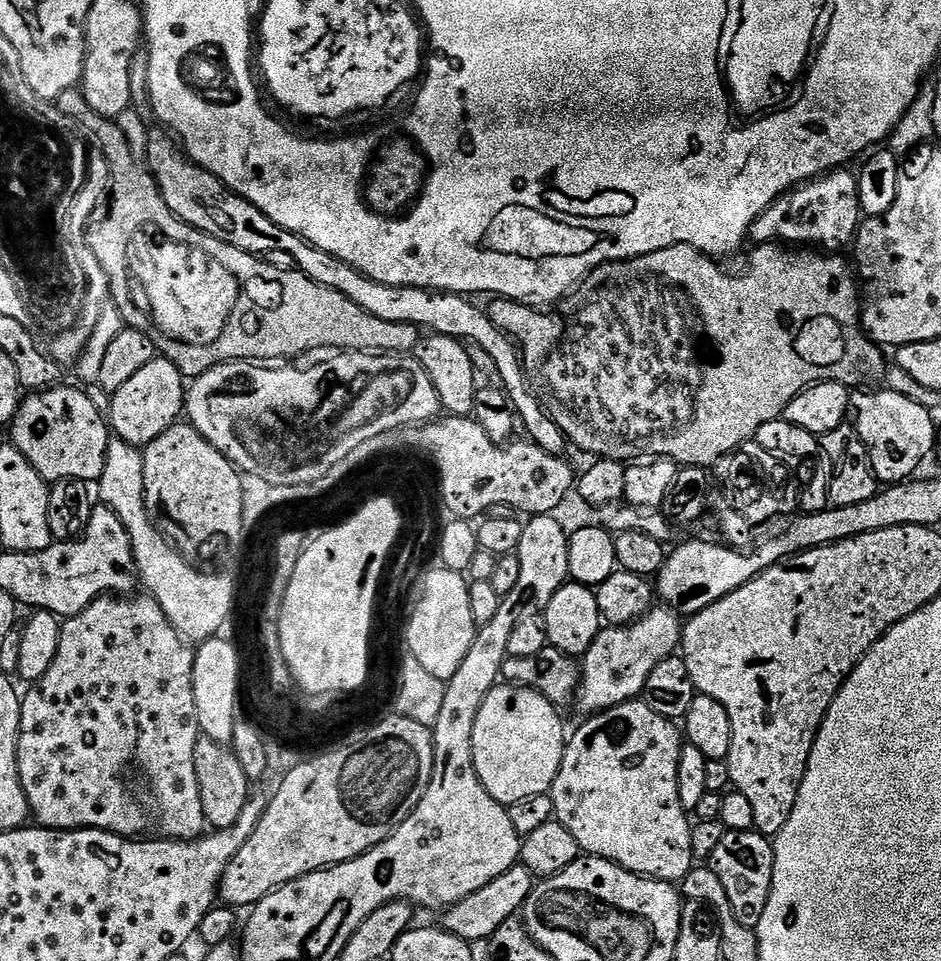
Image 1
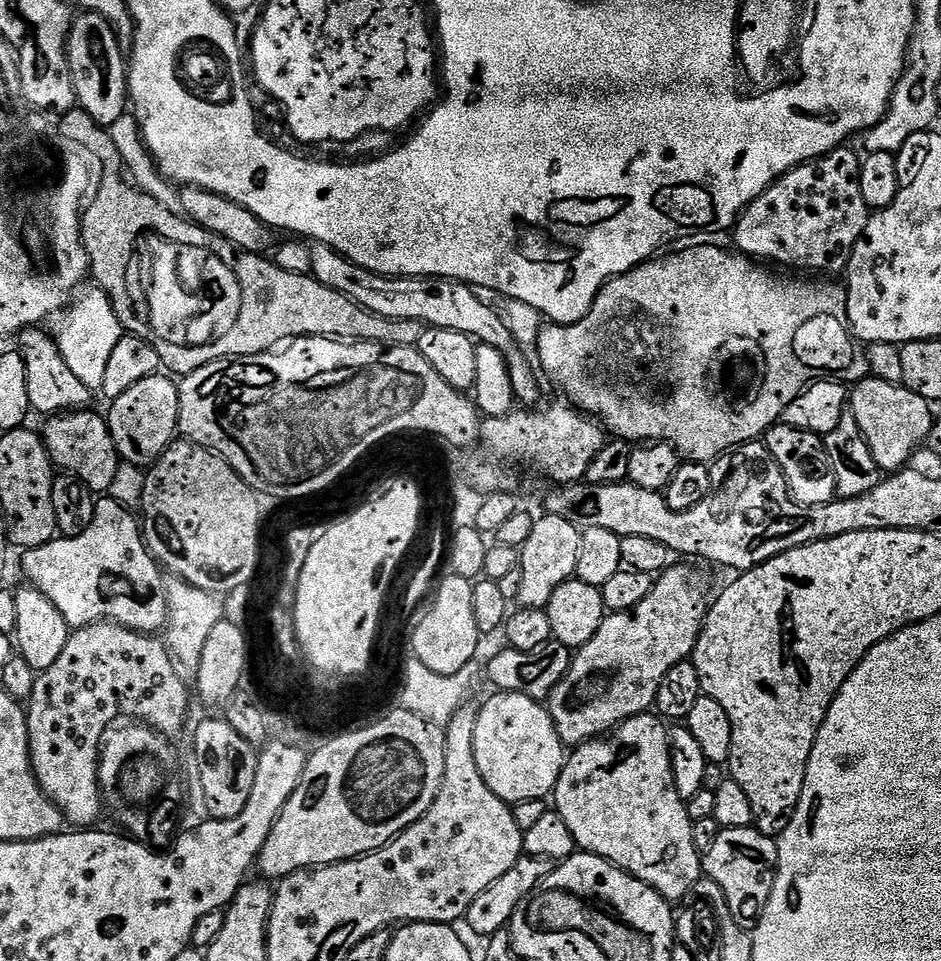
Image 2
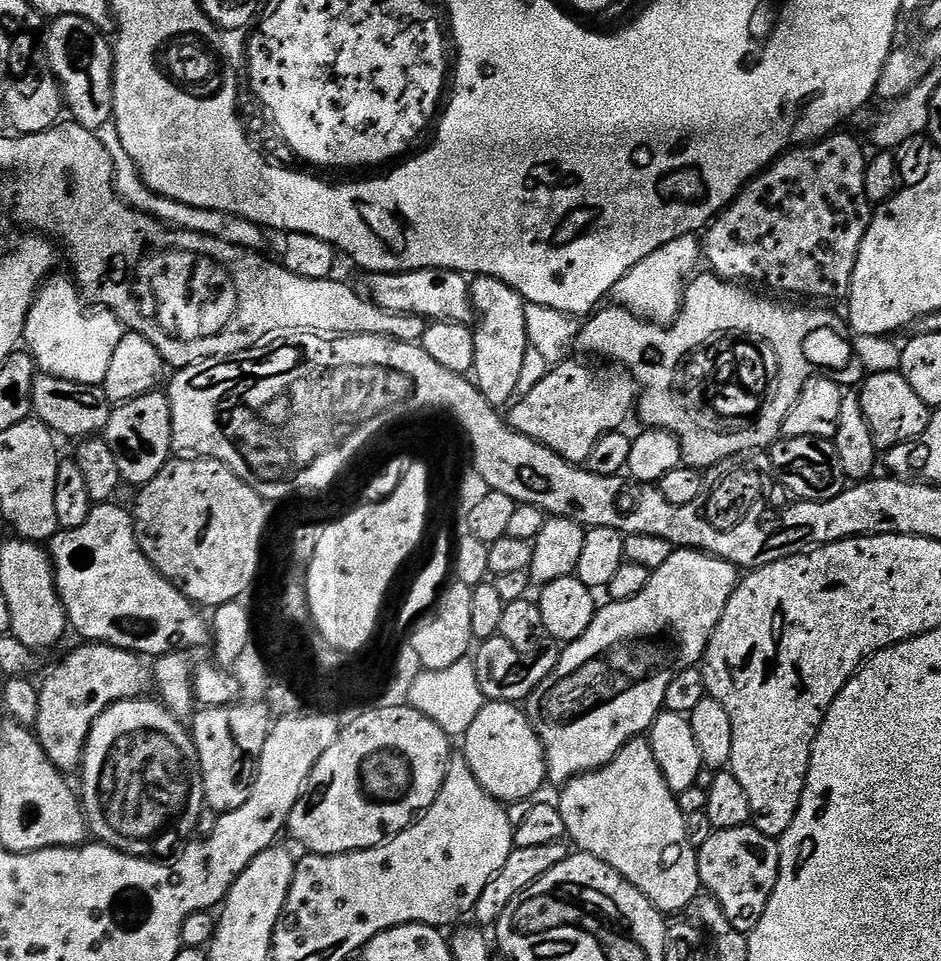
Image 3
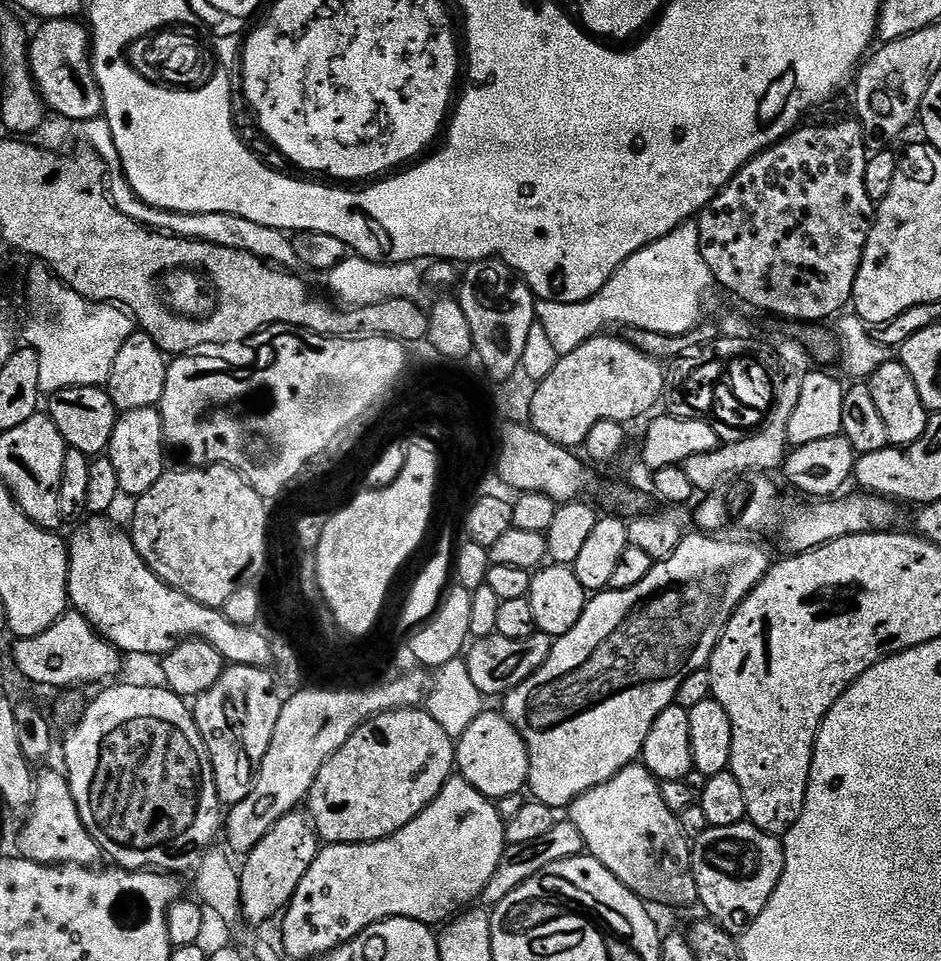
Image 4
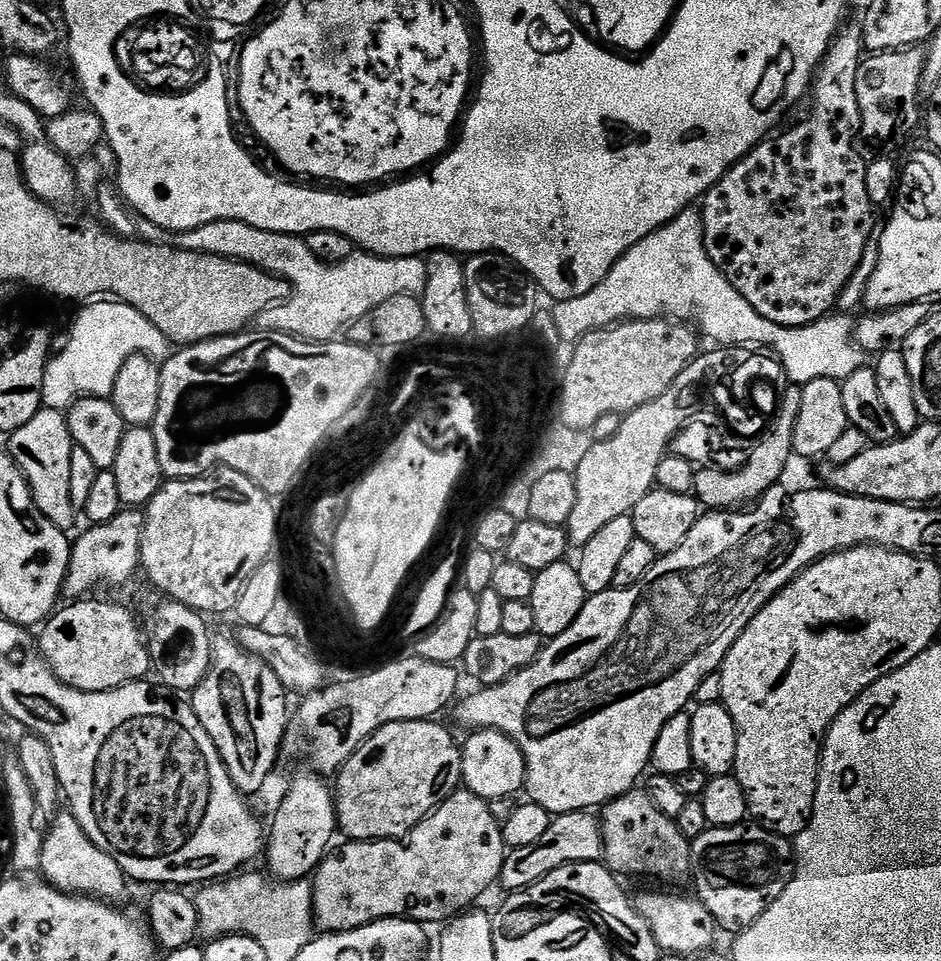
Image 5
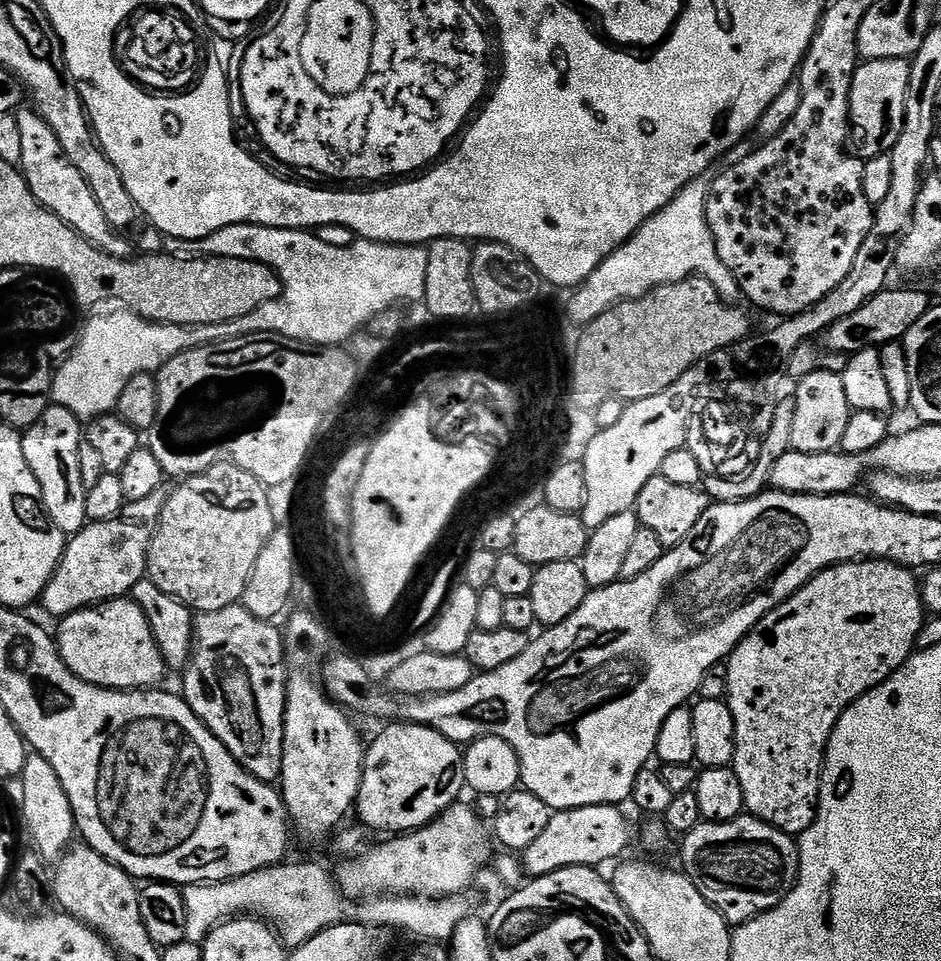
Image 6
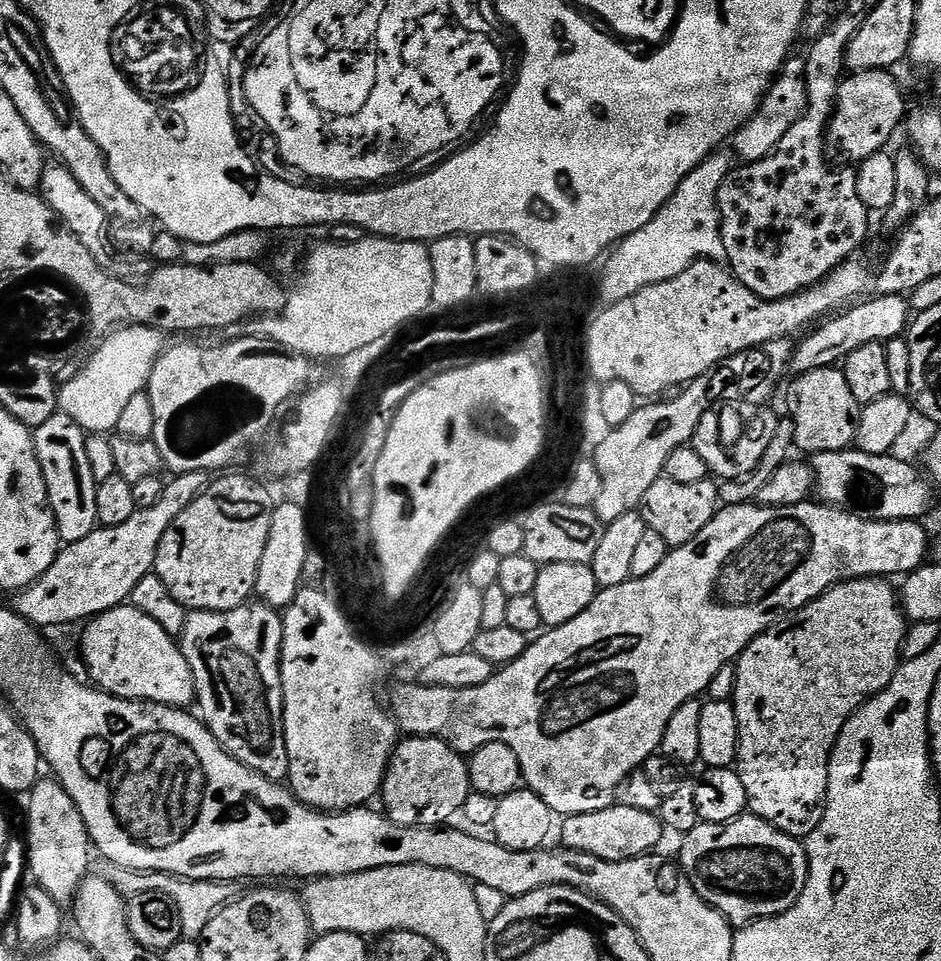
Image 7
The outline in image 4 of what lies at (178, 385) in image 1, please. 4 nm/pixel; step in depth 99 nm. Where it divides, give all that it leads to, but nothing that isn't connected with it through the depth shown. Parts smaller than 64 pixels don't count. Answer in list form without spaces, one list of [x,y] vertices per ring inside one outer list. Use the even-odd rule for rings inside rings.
[[[159,407],[130,410],[117,419],[106,459],[114,462],[114,470],[118,470],[118,486],[125,497],[139,498],[146,494],[146,490],[150,490],[150,486],[154,486],[154,482],[158,482],[158,478],[164,476],[164,456],[166,445]]]

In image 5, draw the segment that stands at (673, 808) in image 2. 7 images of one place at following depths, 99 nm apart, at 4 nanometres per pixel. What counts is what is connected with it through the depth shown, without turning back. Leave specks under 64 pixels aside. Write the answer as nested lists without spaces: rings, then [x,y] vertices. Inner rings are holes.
[[[633,790],[620,796],[616,800],[611,800],[609,804],[603,805],[602,813],[599,817],[600,829],[604,835],[604,854],[603,859],[607,867],[613,873],[621,874],[625,872],[628,876],[645,876],[648,880],[661,880],[661,885],[689,883],[692,875],[692,845],[678,830],[674,820],[666,818],[658,806],[649,798],[647,791]]]

